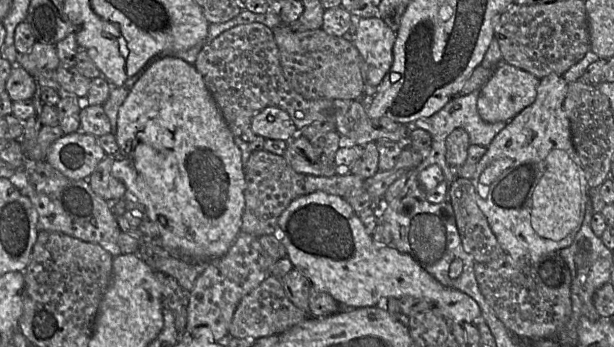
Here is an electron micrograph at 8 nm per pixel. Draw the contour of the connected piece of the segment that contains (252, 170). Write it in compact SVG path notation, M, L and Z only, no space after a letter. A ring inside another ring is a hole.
M265 149L253 151L245 164L246 187L245 208L241 221L241 232L260 237L278 234L278 219L282 212L296 198L317 191L346 197L354 190L363 188L364 179L354 174L315 176L296 172L283 155L273 154Z

